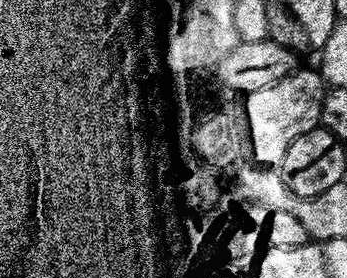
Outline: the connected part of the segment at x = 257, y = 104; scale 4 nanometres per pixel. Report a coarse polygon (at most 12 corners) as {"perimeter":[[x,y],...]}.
{"perimeter":[[319,70],[245,94],[251,162],[279,168],[320,126]]}

